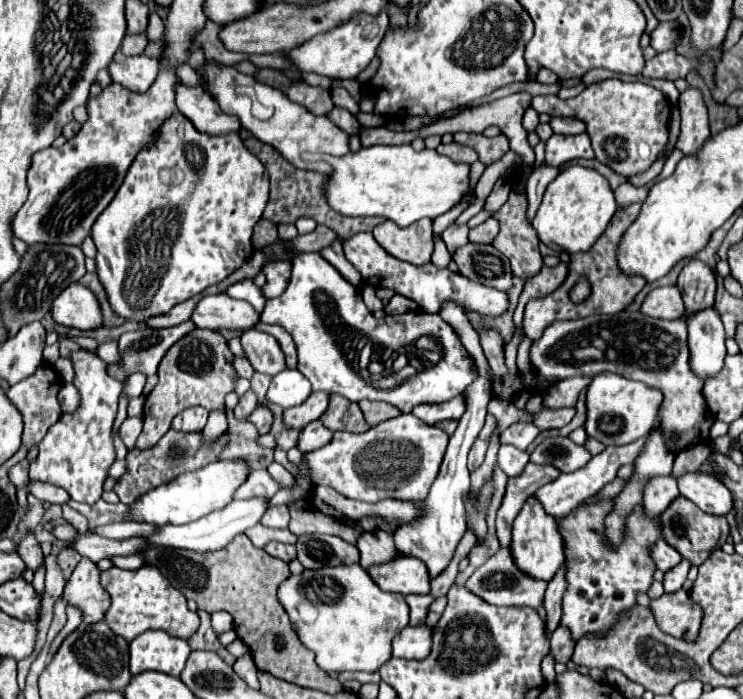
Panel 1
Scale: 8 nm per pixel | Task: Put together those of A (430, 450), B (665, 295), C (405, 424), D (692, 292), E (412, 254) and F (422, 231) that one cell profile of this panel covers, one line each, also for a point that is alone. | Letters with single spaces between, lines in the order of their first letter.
A C
B
D
E F

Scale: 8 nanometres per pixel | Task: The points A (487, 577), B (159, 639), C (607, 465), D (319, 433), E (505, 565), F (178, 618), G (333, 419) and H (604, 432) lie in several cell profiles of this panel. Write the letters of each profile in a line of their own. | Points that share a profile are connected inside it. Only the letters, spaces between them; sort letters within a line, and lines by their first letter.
A E
B
C
D
F
G
H

